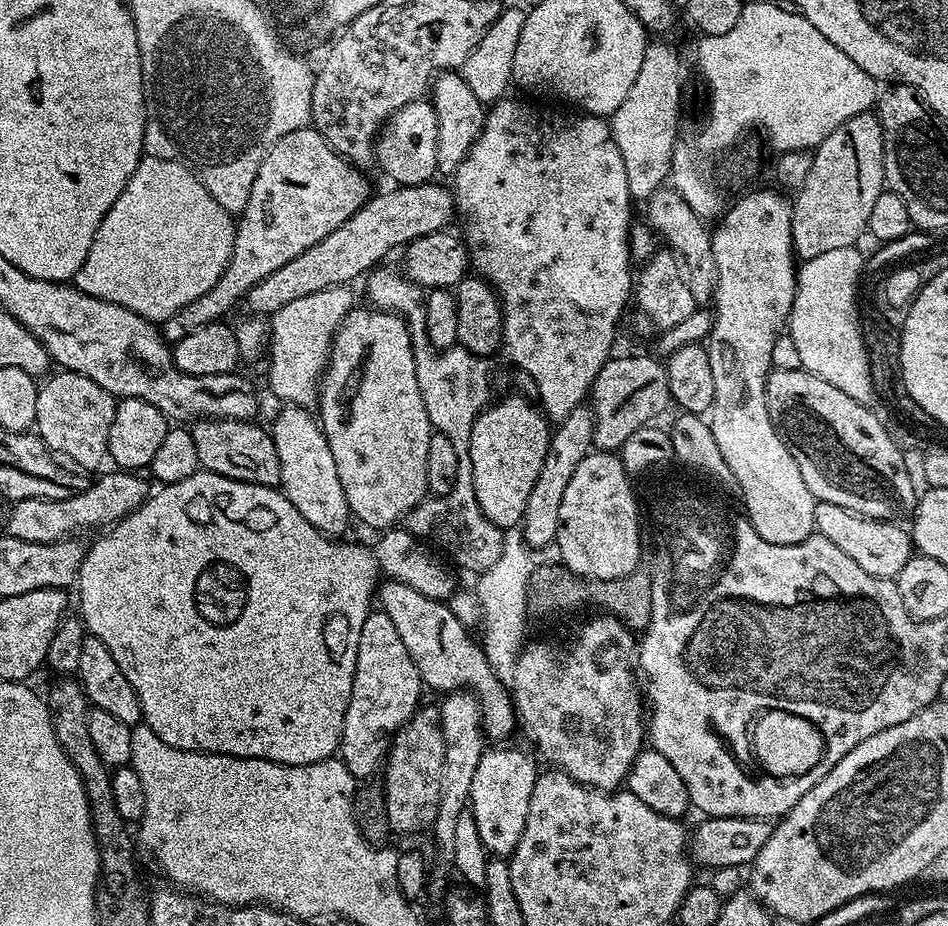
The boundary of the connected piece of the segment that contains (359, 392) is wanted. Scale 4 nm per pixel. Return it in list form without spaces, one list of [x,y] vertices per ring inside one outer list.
[[[353,307],[336,328],[327,368],[319,383],[318,423],[326,434],[326,442],[330,442],[330,454],[334,454],[342,490],[346,490],[349,513],[368,528],[388,530],[399,525],[410,509],[429,495],[426,453],[434,429],[418,390],[408,324],[395,312],[363,307]]]

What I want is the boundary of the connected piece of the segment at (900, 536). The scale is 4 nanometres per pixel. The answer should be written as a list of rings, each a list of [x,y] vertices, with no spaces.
[[[830,502],[817,503],[814,522],[816,523],[815,531],[819,535],[830,538],[830,542],[834,542],[834,546],[838,546],[842,554],[847,554],[854,563],[862,566],[866,574],[874,574],[874,578],[893,579],[914,555],[912,533],[900,522],[871,520],[842,506],[834,506]]]

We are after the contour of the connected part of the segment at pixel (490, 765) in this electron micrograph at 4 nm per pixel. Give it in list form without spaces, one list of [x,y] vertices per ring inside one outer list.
[[[496,746],[493,750],[485,751],[483,758],[478,762],[478,770],[474,770],[474,782],[470,782],[470,794],[468,795],[468,802],[473,814],[474,822],[477,823],[478,835],[481,838],[482,846],[485,848],[488,854],[491,854],[496,858],[508,858],[514,849],[518,846],[518,838],[522,838],[522,830],[526,830],[526,814],[530,810],[530,794],[534,790],[534,782],[538,775],[538,767],[536,768],[537,757],[533,755],[531,751],[523,752],[520,748],[504,748],[508,746]]]

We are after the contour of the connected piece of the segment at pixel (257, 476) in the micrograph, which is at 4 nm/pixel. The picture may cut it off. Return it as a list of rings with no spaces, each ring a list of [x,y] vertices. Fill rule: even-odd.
[[[200,420],[195,421],[190,428],[197,449],[198,460],[203,471],[222,474],[223,477],[234,478],[235,481],[250,482],[251,484],[277,487],[281,480],[281,463],[278,452],[274,447],[271,433],[264,427],[260,428],[256,422],[247,420]]]

